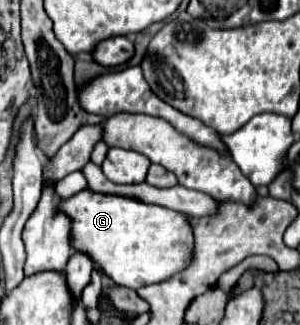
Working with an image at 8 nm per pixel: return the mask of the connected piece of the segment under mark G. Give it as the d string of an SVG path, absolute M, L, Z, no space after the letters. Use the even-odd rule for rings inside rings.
M89 188L81 190L69 200L63 200L59 210L63 210L73 220L71 238L73 238L75 248L81 252L87 252L91 260L99 266L99 270L107 272L119 286L139 290L149 284L159 284L179 274L179 270L183 270L183 264L187 266L187 262L191 262L191 252L193 252L193 242L195 242L191 220L181 212L167 210L165 206L139 202L137 198L131 198L131 196L99 194Z

